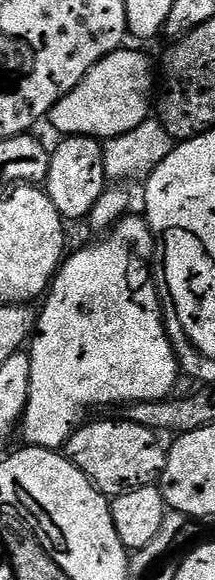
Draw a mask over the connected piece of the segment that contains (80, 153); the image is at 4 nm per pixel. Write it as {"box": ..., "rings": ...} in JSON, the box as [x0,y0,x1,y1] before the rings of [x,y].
{"box":[45,136,109,220],"rings":[[[85,136],[64,137],[60,142],[63,143],[56,150],[50,151],[51,163],[45,183],[47,195],[64,220],[86,219],[109,182],[103,172],[104,143],[98,138]]]}

